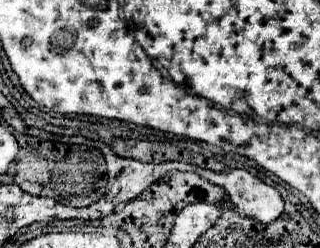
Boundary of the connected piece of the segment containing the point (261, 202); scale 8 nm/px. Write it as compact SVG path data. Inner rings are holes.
M193 167L193 171L209 179L211 183L225 187L231 207L239 215L251 217L261 225L269 225L283 213L281 195L245 169L233 169L227 175L201 169L201 167Z

